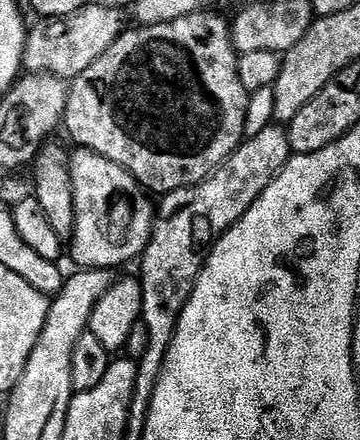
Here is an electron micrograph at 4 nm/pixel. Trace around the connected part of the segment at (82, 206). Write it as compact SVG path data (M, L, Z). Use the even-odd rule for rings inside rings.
M80 148L71 153L69 168L72 199L75 204L75 232L71 257L80 270L115 271L126 261L142 258L151 238L153 205L147 202L144 186L127 169L90 150Z

